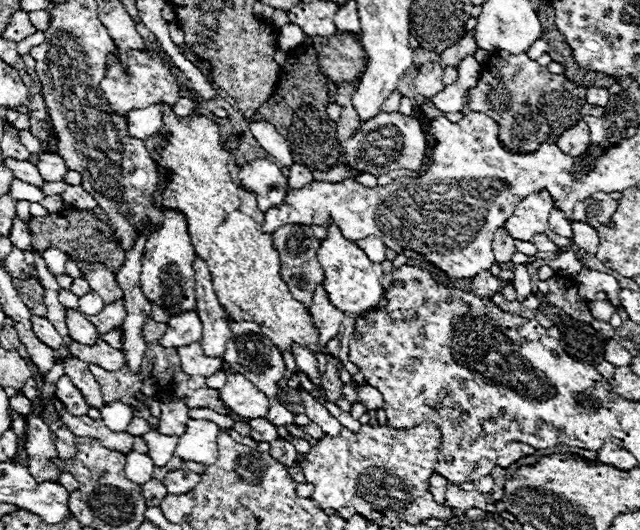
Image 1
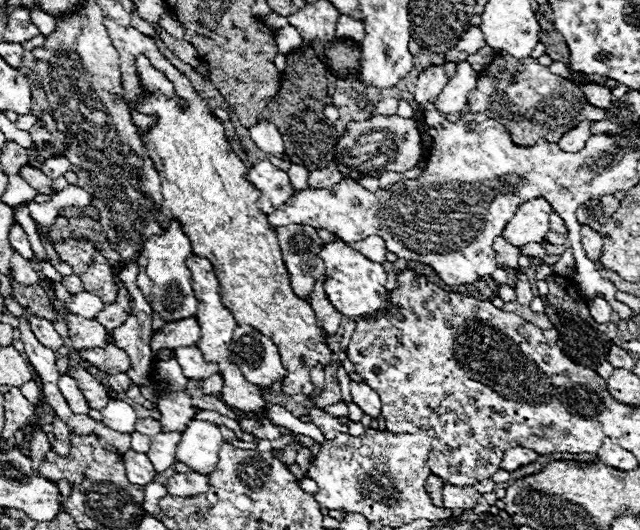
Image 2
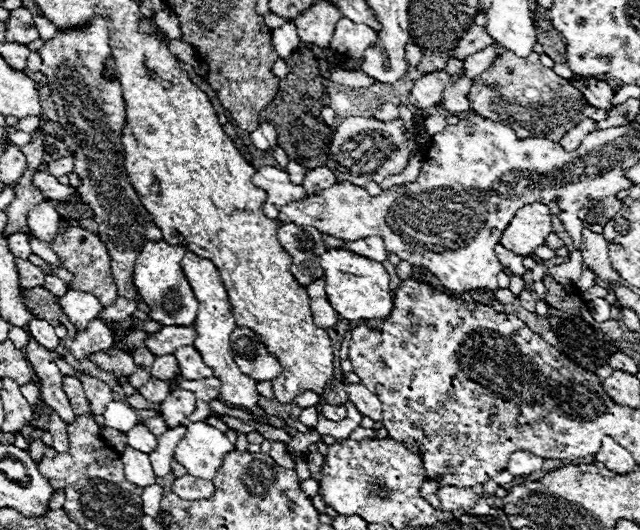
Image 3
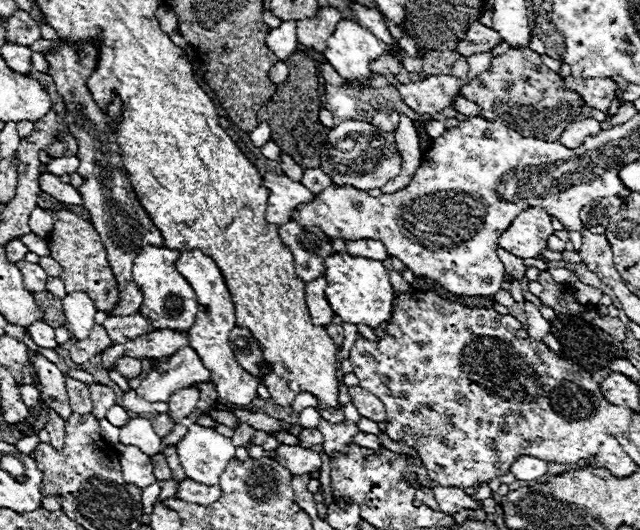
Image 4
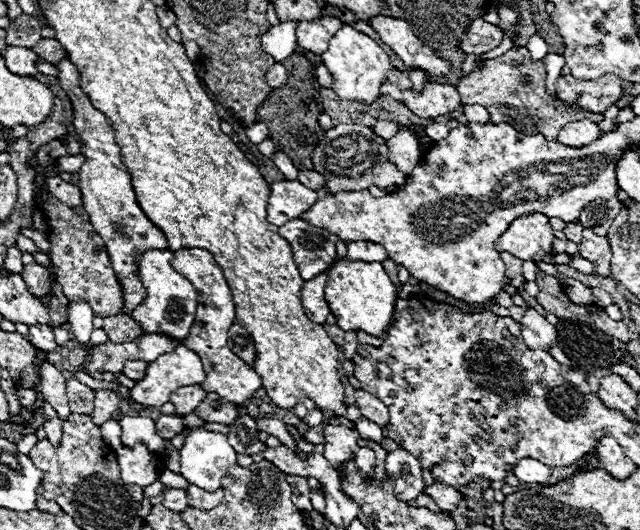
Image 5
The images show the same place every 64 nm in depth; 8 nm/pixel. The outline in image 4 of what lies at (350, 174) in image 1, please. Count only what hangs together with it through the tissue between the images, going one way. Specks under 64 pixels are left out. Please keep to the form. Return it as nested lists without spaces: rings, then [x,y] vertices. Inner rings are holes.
[[[306,168],[304,178],[300,182],[314,194],[320,194],[324,188],[332,186],[332,178],[322,168]]]

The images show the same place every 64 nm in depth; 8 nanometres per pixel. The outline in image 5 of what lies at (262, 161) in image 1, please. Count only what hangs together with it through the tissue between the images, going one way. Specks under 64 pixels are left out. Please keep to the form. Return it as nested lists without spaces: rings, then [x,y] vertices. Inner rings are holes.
[[[280,180],[270,184],[268,200],[268,222],[282,226],[292,218],[298,218],[300,212],[306,212],[320,196],[318,192],[304,188],[298,180]]]

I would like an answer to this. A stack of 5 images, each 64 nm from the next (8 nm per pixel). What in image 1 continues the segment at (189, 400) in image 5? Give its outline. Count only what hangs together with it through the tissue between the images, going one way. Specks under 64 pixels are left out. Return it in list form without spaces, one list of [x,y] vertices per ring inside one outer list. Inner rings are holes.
[[[170,400],[166,404],[160,404],[162,416],[158,424],[158,432],[164,436],[180,436],[186,430],[188,422],[188,406],[186,400]]]

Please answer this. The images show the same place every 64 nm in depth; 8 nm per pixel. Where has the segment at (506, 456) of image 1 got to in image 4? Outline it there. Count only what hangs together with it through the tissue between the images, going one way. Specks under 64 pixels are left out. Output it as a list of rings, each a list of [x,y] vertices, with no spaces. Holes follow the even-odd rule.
[[[518,456],[512,462],[510,472],[516,476],[516,480],[536,480],[536,478],[546,474],[546,468],[548,468],[548,464],[544,460],[540,460],[540,458]]]

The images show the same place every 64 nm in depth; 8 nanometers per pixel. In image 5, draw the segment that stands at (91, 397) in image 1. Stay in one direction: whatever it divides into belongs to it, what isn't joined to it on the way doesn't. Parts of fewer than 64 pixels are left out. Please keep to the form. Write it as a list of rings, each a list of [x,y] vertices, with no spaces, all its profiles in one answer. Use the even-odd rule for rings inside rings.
[[[94,390],[94,410],[92,410],[92,420],[96,420],[96,424],[104,424],[106,420],[110,420],[112,412],[120,408],[120,398],[116,392],[112,390]]]

